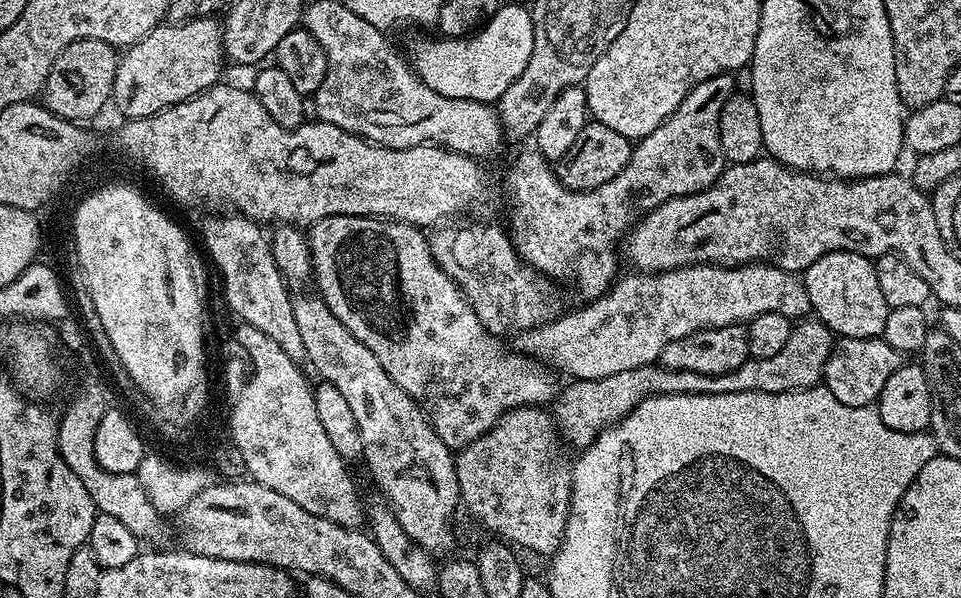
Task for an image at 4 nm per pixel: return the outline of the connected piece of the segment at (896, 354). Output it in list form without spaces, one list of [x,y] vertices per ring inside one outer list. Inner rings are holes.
[[[840,338],[833,343],[822,384],[834,394],[834,398],[838,398],[838,402],[842,402],[842,406],[875,405],[886,378],[890,378],[901,363],[902,353],[891,348],[882,338]]]

